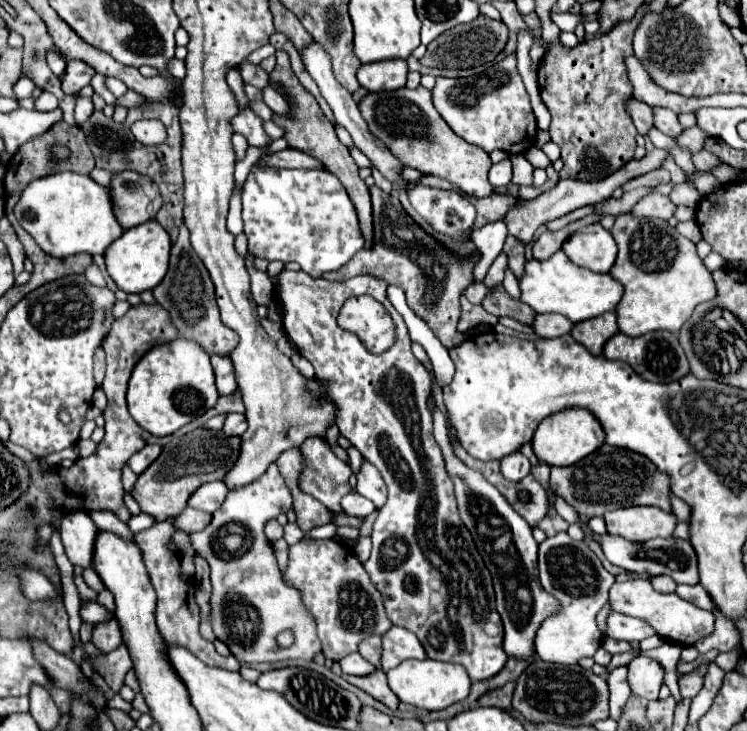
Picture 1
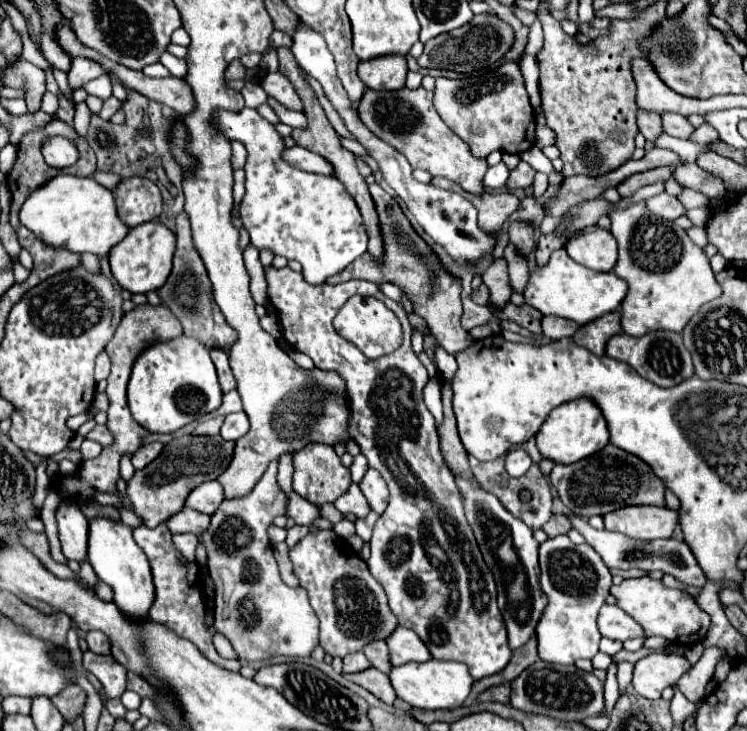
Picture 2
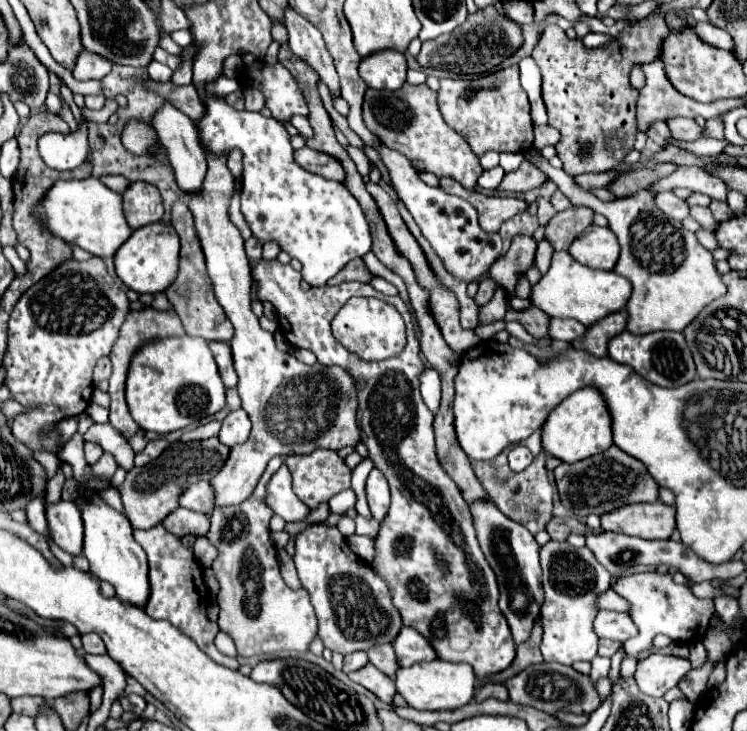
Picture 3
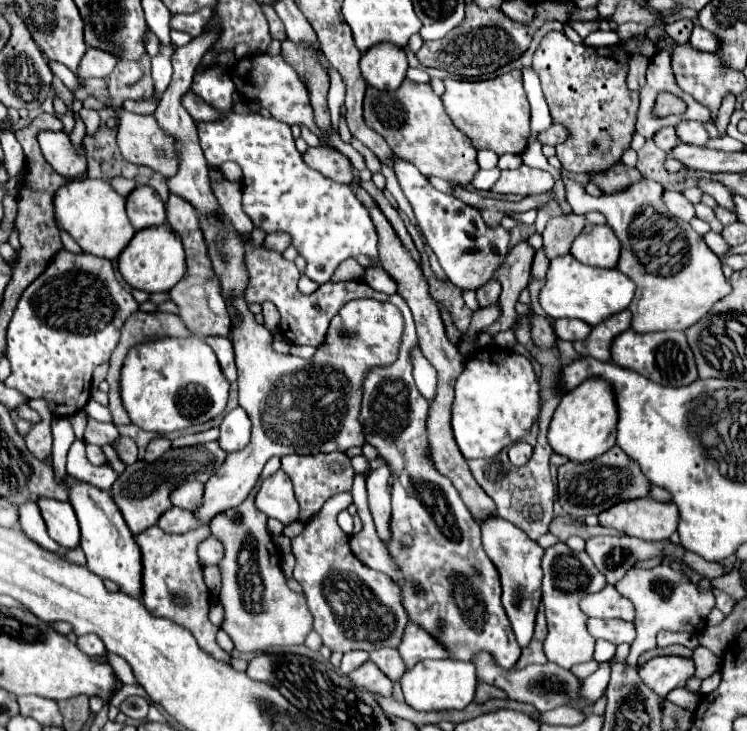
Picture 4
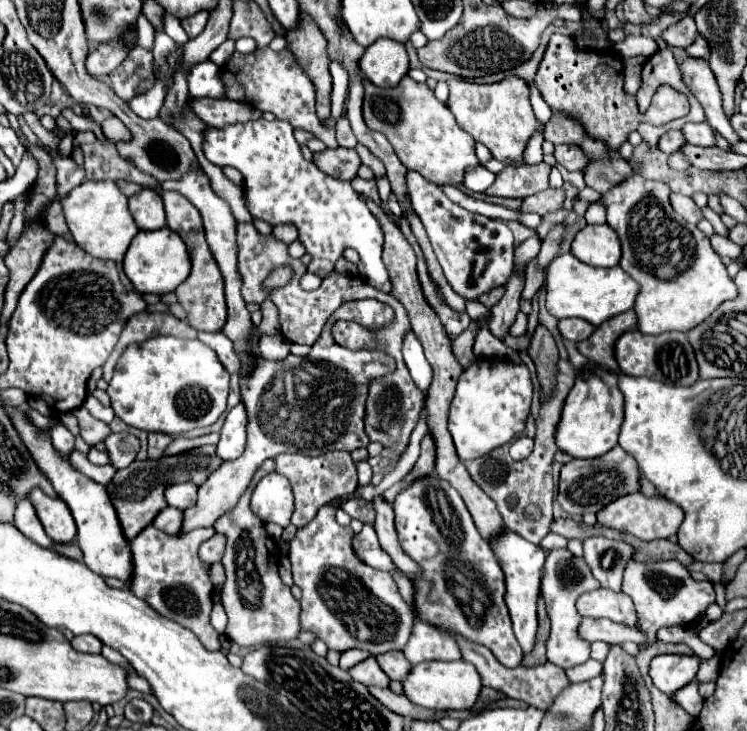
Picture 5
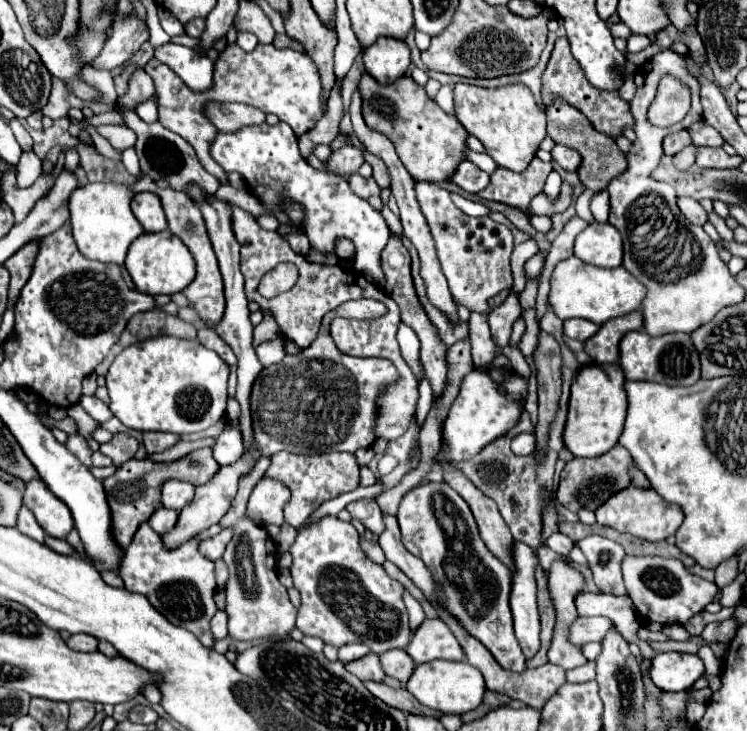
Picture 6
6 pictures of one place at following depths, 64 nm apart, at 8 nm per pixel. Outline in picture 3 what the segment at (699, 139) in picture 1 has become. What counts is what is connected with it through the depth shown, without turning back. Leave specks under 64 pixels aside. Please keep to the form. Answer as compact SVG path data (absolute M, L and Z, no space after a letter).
M720 118L706 120L706 126L704 126L704 130L702 130L702 136L704 136L704 138L722 140L722 138L724 138L724 132L722 132L722 128L720 128Z

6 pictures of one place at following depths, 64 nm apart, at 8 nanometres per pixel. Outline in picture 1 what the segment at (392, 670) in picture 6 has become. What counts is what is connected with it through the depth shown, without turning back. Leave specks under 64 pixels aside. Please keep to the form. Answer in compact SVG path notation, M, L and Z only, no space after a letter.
M374 634L374 636L364 638L364 640L360 642L360 646L358 646L358 652L360 652L368 662L380 666L380 636Z

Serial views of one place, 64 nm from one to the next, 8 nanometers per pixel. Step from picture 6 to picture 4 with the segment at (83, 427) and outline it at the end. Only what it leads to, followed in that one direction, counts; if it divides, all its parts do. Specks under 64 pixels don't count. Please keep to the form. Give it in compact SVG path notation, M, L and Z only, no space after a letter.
M88 420L88 426L86 426L86 432L84 432L84 442L90 442L90 444L98 444L98 446L112 446L116 448L116 440L120 438L116 426L112 422L108 424L102 424L102 422L96 422L96 420Z

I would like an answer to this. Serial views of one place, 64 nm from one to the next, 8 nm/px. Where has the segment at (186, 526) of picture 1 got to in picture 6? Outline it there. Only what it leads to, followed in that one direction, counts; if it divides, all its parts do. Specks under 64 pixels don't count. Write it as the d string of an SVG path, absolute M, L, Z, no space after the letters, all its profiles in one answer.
M158 508L152 518L148 520L148 524L158 532L158 534L166 534L170 532L178 522L178 512L176 510L170 510L170 508Z

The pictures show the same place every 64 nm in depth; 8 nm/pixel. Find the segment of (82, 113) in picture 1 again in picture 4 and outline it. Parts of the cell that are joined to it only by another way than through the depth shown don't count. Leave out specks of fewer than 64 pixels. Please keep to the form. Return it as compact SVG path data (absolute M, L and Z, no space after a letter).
M40 132L38 142L46 162L58 174L76 180L76 176L86 172L86 148L76 148L66 132Z

